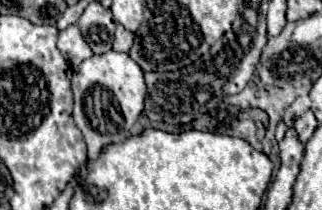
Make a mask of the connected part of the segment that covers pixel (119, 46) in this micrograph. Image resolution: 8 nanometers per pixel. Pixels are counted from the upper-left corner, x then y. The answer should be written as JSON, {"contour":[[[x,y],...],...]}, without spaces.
{"contour":[[[117,24],[115,38],[113,38],[113,50],[115,52],[129,52],[131,46],[133,46],[133,34],[129,30],[125,30],[121,24]]]}

